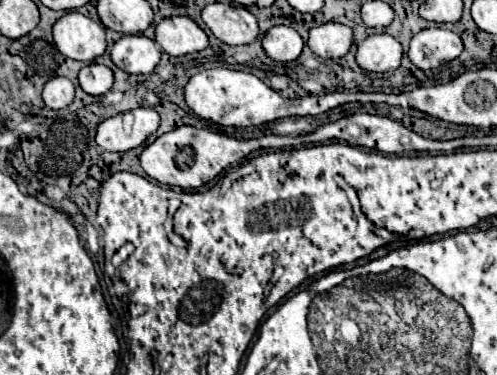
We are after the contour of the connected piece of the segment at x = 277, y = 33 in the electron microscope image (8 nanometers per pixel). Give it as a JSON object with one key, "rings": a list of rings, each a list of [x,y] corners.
{"rings":[[[277,25],[265,33],[263,49],[273,61],[287,63],[287,61],[295,61],[301,55],[303,39],[295,29],[287,25]]]}

